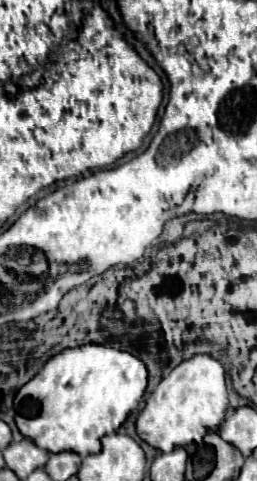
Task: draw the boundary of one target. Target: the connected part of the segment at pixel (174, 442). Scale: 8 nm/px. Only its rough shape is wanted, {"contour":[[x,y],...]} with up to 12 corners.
{"contour":[[182,361],[148,397],[138,437],[200,443],[228,409],[222,363]]}

